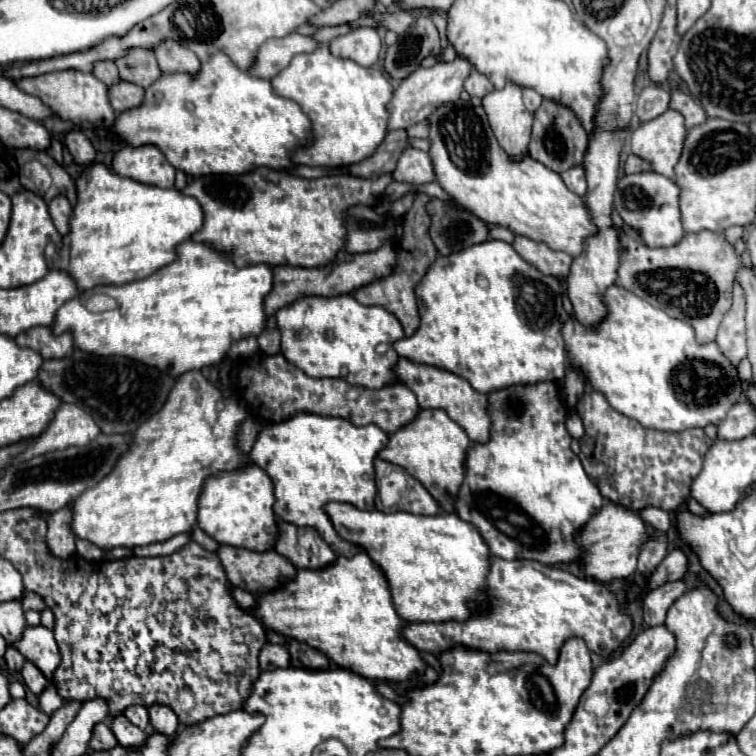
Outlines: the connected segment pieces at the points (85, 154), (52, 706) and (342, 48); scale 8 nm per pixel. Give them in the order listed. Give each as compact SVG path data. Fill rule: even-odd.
M69 131L65 135L65 145L69 149L69 153L73 155L75 163L79 165L91 165L95 159L95 149L91 145L91 141L85 137L85 133L81 131Z
M49 685L49 687L41 693L41 697L39 697L39 709L41 709L43 713L51 715L51 713L55 713L55 709L59 709L59 705L63 705L63 699L57 695L55 687Z
M359 27L341 37L335 37L329 43L329 49L337 57L351 59L363 67L371 67L379 59L381 37L371 27Z

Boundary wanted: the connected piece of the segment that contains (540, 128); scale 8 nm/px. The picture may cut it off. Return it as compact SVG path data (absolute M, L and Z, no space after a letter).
M543 99L541 107L535 111L535 123L533 123L533 133L529 141L529 157L535 161L543 163L545 167L553 169L555 173L563 173L575 165L583 163L583 153L587 149L587 131L583 129L581 121L577 115L567 109L565 105L553 101L553 99Z

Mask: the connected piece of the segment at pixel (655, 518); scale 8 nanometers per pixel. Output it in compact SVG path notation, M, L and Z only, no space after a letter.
M643 507L637 511L639 517L643 517L643 521L647 521L649 525L653 525L655 529L661 529L661 531L667 531L671 527L671 515L663 509L655 509L655 507Z

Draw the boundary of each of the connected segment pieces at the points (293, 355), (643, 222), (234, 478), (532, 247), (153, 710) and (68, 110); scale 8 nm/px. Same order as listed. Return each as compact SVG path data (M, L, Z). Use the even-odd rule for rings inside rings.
M303 295L299 297L299 301L293 301L291 305L279 309L275 319L281 331L283 357L287 357L287 361L297 365L309 377L339 377L351 385L363 385L367 389L379 389L397 379L393 373L393 365L397 363L393 341L403 337L403 329L397 317L385 311L383 307L359 305L351 295L337 295L337 297ZM377 345L385 345L387 351L377 353Z
M645 171L619 179L615 191L615 209L625 221L625 225L633 229L647 247L669 247L679 243L679 239L685 235L681 227L677 197L679 187L675 185L675 181L653 171Z
M251 463L251 469L235 469L235 473L219 473L219 477L207 477L203 483L203 493L199 495L197 525L221 545L267 551L275 545L277 539L273 503L273 483L269 475Z
M515 235L513 239L513 249L531 265L535 265L541 273L553 275L557 279L565 279L569 273L569 265L571 265L571 255L563 253L563 251L551 251L545 243L541 241L533 241L525 235Z
M151 705L149 707L149 721L157 733L167 733L169 737L175 735L179 729L177 715L165 705Z
M73 69L53 71L53 73L39 75L39 77L23 77L23 79L15 81L15 85L21 91L39 97L61 119L73 121L77 125L83 123L81 127L85 127L85 129L95 129L99 125L103 129L107 129L113 123L113 119L115 119L115 111L111 109L109 99L107 99L107 87L95 75L91 75L91 73L73 71Z

